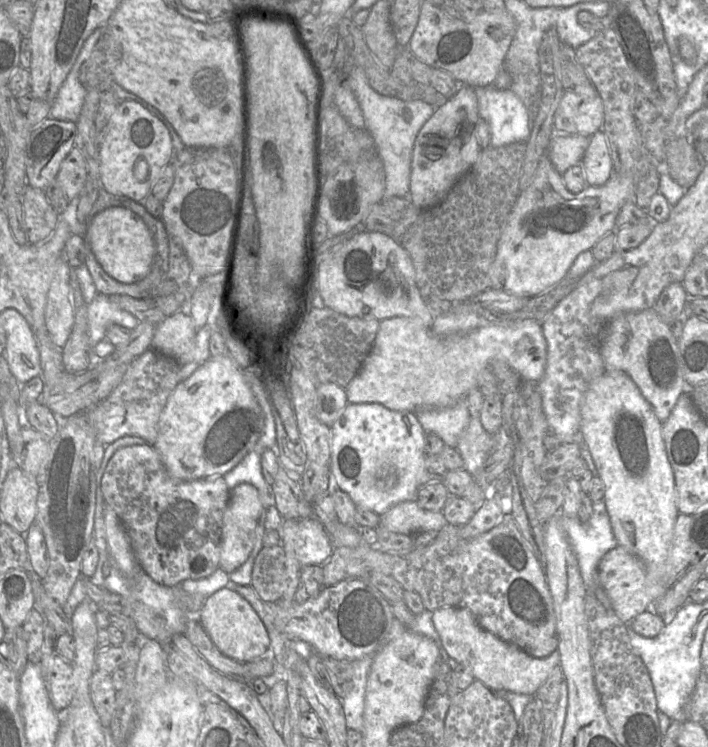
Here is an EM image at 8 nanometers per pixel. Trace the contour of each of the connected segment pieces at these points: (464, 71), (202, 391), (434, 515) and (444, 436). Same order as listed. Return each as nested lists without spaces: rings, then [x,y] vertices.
[[[422,1],[418,24],[408,47],[419,60],[448,72],[460,85],[488,87],[503,67],[515,32],[516,22],[507,10],[481,11],[472,20],[463,20],[450,17],[440,6]]]
[[[228,355],[210,357],[169,396],[153,447],[168,473],[181,480],[224,476],[254,448],[264,431],[264,415],[244,374]]]
[[[414,499],[399,503],[381,515],[379,527],[415,536],[421,532],[439,532],[446,524],[448,523],[442,511],[425,510]]]
[[[466,398],[448,408],[427,408],[413,413],[425,433],[436,434],[451,448],[457,447],[470,422]]]

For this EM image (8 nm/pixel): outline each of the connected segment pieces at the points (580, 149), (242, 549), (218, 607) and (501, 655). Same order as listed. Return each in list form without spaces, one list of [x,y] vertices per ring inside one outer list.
[[[554,133],[546,154],[561,175],[570,167],[580,164],[589,145],[589,137]]]
[[[240,483],[230,492],[230,500],[223,514],[219,567],[230,574],[238,569],[249,557],[254,542],[256,526],[264,507],[259,492],[249,483]]]
[[[222,588],[209,596],[198,613],[198,620],[215,647],[233,660],[248,663],[271,650],[271,639],[264,623],[249,602],[231,588]]]
[[[440,608],[433,611],[432,621],[447,654],[458,663],[469,667],[475,680],[482,682],[493,692],[510,691],[534,696],[552,670],[560,666],[558,650],[544,658],[530,656],[516,645],[483,629],[468,609]]]

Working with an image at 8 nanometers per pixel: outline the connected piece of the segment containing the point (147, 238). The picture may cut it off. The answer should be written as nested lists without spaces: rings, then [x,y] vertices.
[[[110,207],[97,214],[89,223],[88,243],[104,271],[122,283],[136,283],[150,272],[154,242],[143,220],[124,207]]]

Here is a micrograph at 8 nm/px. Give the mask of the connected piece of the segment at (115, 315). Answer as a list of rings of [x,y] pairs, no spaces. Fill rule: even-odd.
[[[100,293],[88,304],[87,316],[92,348],[106,338],[110,325],[118,324],[133,330],[139,324],[134,315],[119,308],[110,300],[109,295]]]

